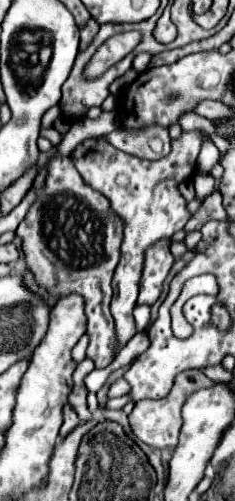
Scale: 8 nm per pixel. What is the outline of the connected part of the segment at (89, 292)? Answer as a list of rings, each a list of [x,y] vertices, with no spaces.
[[[54,156],[48,162],[48,174],[44,186],[38,190],[36,200],[28,208],[26,218],[20,222],[16,236],[22,240],[20,250],[26,256],[26,268],[34,274],[34,280],[40,288],[48,290],[54,298],[62,298],[68,294],[80,294],[84,298],[84,312],[88,318],[88,348],[86,356],[94,360],[96,368],[104,368],[114,360],[114,320],[110,316],[110,300],[112,300],[112,274],[120,260],[120,244],[124,236],[124,222],[112,210],[106,196],[90,188],[80,172],[76,170],[70,156]]]

